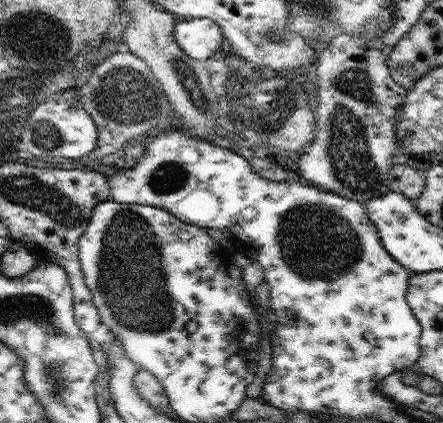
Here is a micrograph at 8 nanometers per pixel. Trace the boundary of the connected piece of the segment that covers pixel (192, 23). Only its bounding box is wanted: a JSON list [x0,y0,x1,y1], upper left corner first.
[174,18,226,64]

